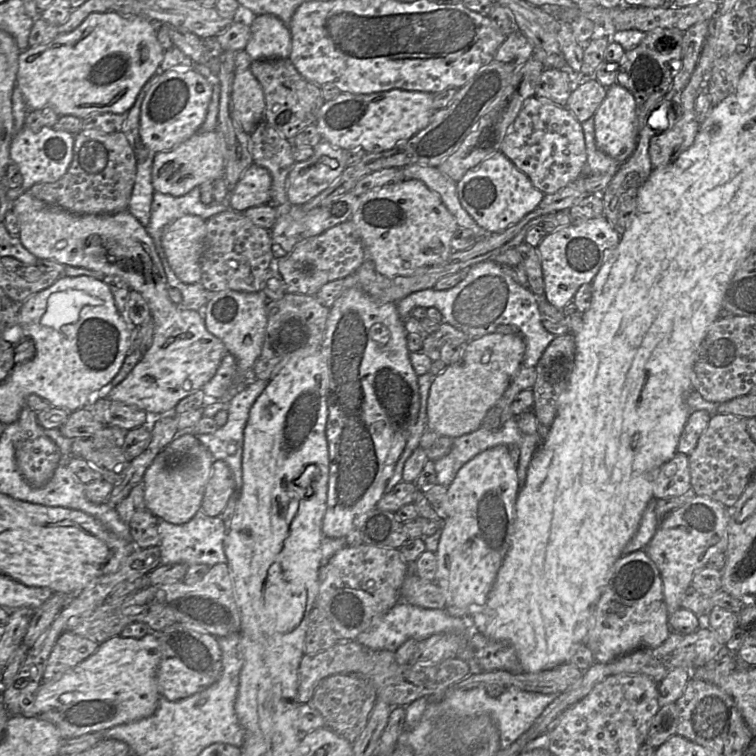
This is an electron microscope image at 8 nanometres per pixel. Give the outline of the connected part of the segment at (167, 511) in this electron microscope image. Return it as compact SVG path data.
M201 443L178 459L172 459L163 450L159 452L143 476L146 509L158 519L172 524L188 522L201 508L213 462L211 452Z

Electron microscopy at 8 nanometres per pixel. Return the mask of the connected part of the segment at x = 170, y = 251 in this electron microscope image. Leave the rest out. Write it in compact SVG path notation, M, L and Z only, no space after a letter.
M184 215L163 232L162 247L175 275L186 284L201 281L201 257L206 236L206 220Z

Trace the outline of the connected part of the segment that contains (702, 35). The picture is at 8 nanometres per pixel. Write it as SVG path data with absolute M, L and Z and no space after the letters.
M701 21L683 32L682 56L679 69L674 75L673 85L666 94L665 100L671 101L676 94L681 93L688 83L706 40L708 27L709 21Z

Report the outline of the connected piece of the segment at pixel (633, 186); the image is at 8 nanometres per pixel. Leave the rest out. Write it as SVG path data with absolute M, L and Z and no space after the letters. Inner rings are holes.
M649 124L641 128L637 145L632 155L622 162L613 178L603 192L603 215L609 223L620 232L619 210L626 198L635 197L639 188L648 179L653 170L649 144L652 136L657 133Z

